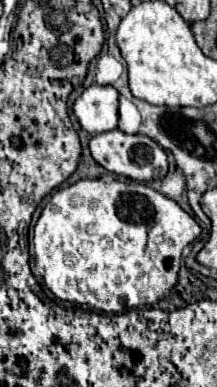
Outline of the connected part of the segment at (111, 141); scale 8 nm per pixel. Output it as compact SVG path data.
M121 130L103 132L103 134L97 134L91 138L89 150L91 150L91 156L105 170L109 170L117 176L125 176L125 178L131 178L137 182L149 182L149 180L163 178L167 174L167 154L163 152L163 148L159 144L155 144L149 136L143 136L143 134L129 136Z

